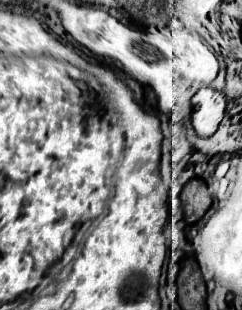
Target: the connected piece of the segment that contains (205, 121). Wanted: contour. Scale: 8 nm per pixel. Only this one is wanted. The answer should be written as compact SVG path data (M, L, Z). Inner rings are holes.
M200 88L192 98L192 126L198 136L212 136L226 112L226 96L214 88Z

